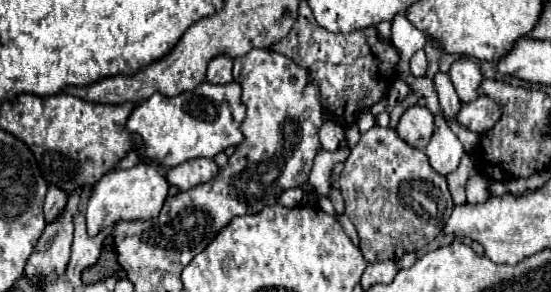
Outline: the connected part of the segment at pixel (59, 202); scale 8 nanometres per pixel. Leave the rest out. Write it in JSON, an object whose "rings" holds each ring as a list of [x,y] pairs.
{"rings":[[[52,185],[48,189],[46,201],[44,201],[44,217],[46,217],[46,223],[54,221],[54,217],[58,217],[58,213],[62,213],[64,207],[66,207],[66,193],[62,189],[58,189],[56,185]]]}

